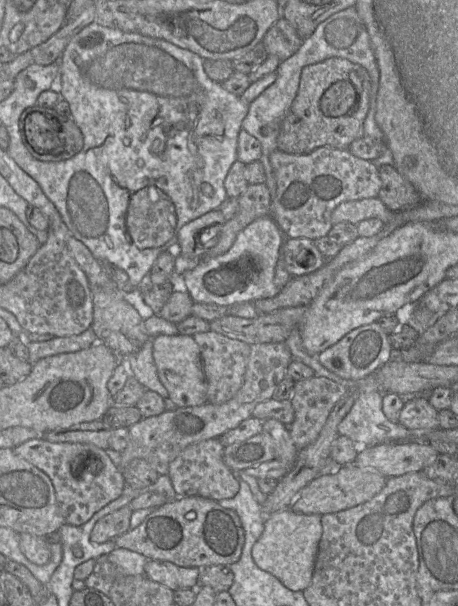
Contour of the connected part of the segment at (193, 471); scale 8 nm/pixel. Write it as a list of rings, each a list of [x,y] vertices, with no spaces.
[[[218,438],[203,440],[183,449],[170,463],[168,476],[178,497],[201,496],[219,501],[234,497],[239,483],[223,461],[225,446]]]

